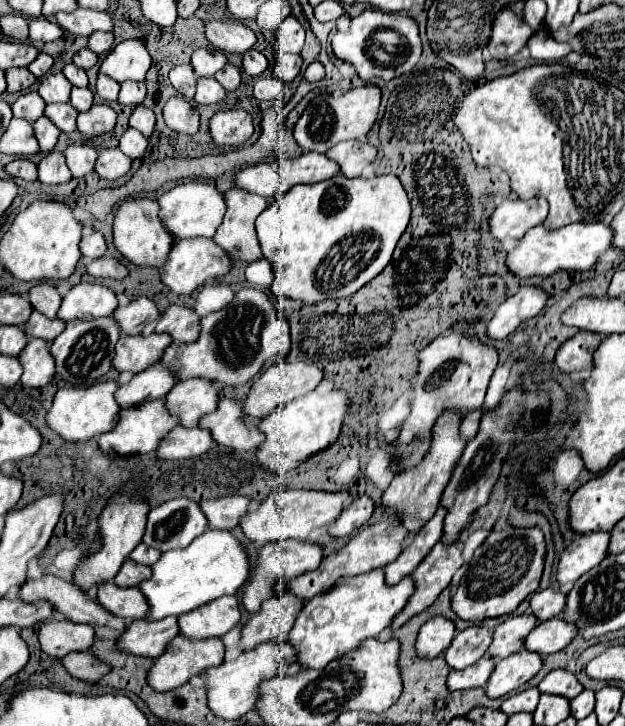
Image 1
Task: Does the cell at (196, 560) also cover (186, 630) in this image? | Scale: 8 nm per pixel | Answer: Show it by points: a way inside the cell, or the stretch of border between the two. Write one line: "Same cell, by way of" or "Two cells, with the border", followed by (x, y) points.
Two cells, with the border (178, 616), (193, 611), (210, 601), (214, 601), (214, 599), (218, 599), (218, 597), (236, 595)

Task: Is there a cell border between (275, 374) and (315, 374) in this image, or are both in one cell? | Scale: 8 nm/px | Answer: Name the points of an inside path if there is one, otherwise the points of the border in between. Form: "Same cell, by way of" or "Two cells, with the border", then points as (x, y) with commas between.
Same cell, by way of (292, 384)

